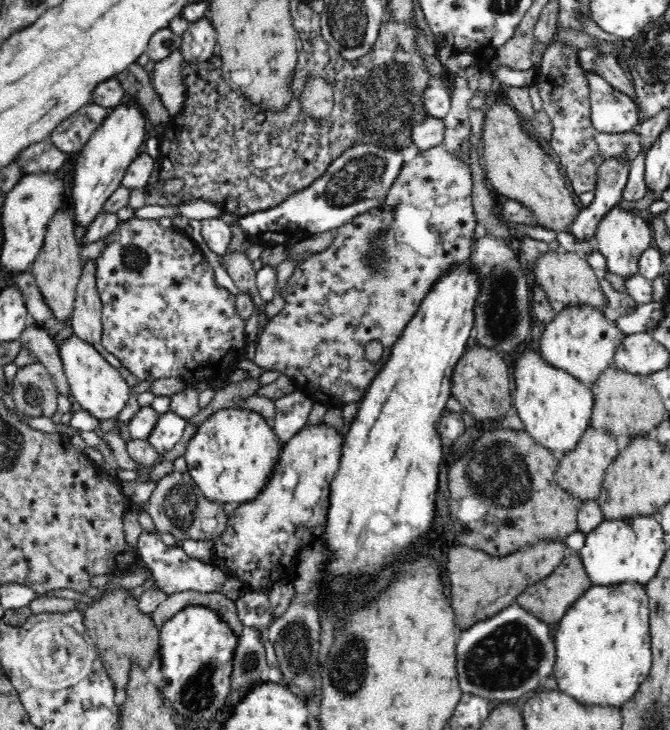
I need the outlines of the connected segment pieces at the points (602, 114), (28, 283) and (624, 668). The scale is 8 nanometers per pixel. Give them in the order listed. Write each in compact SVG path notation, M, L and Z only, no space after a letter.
M585 71L589 86L589 99L591 102L591 120L598 131L621 133L623 136L632 132L638 126L638 113L632 97L616 90L610 83L594 71Z
M29 271L14 277L16 287L20 287L24 301L26 301L27 314L30 321L35 324L45 325L50 318L54 318L52 308L44 301L44 295L40 292L39 286L36 284L34 275Z
M640 582L592 585L555 624L553 675L558 689L586 705L620 707L636 694L652 664L650 602Z

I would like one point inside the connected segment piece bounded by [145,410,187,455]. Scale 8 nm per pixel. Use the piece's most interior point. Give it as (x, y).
(167, 431)

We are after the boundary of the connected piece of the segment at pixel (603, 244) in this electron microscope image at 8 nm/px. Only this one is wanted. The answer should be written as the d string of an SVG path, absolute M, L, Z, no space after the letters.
M620 203L613 206L596 227L593 239L597 242L599 252L606 257L607 268L622 278L638 274L638 259L651 246L654 246L653 229L649 218L634 214L633 208L627 208Z

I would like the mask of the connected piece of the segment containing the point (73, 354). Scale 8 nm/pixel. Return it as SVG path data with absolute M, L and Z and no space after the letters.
M76 333L63 338L57 344L57 349L77 408L87 410L92 416L99 418L101 422L115 417L126 404L130 392L120 371L106 361L106 358L98 352L93 344L80 339Z

